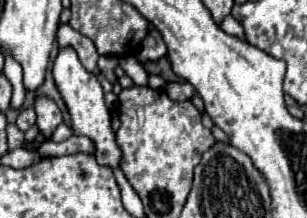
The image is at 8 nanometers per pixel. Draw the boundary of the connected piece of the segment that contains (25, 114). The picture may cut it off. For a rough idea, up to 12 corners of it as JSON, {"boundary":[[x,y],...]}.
{"boundary":[[26,108],[18,114],[18,128],[26,132],[36,124],[36,112]]}

